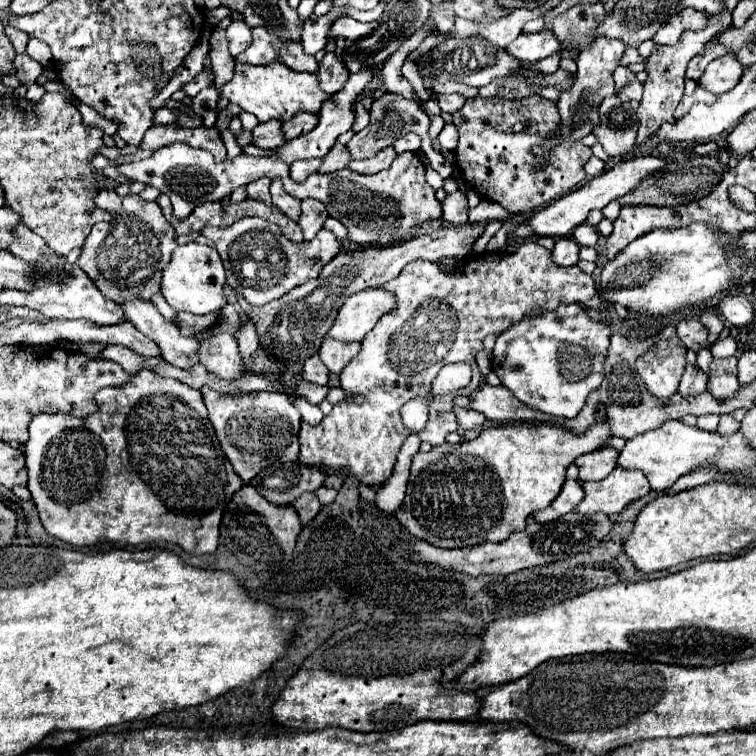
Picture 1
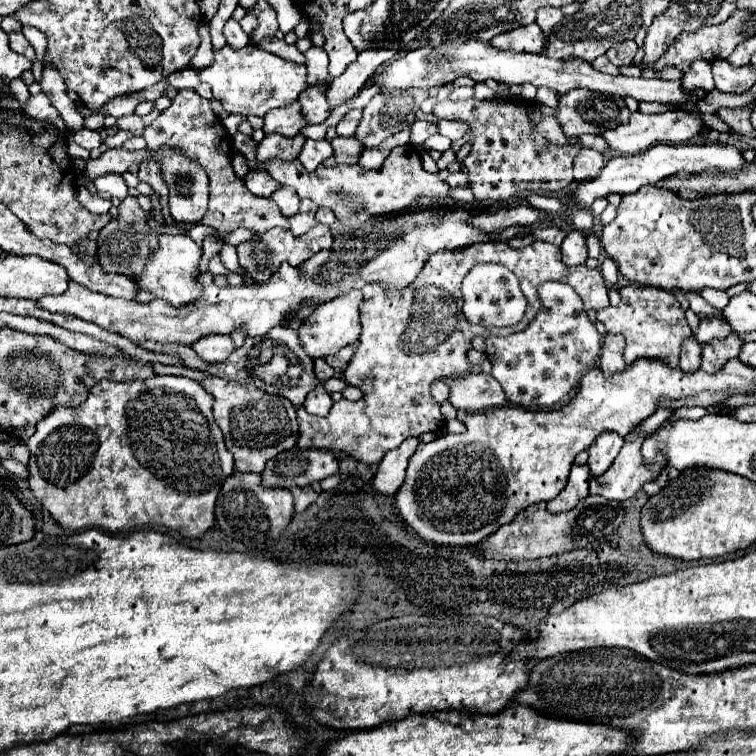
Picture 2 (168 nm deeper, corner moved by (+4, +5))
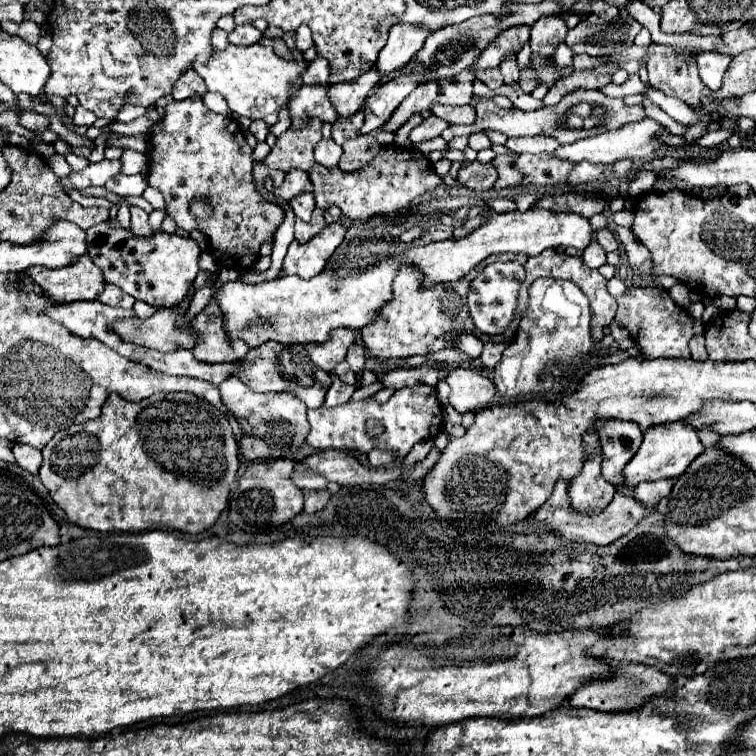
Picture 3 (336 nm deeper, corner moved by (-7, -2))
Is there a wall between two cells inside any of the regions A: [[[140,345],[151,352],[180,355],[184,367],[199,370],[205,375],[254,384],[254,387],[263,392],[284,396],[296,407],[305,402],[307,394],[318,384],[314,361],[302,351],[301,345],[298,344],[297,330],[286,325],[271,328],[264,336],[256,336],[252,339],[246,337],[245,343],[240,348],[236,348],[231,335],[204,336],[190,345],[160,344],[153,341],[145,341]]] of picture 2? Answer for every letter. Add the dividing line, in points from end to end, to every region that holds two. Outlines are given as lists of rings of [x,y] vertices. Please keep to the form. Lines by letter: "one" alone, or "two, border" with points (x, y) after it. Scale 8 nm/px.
A: two, border (190, 345), (201, 358), (211, 363), (224, 360), (236, 348)

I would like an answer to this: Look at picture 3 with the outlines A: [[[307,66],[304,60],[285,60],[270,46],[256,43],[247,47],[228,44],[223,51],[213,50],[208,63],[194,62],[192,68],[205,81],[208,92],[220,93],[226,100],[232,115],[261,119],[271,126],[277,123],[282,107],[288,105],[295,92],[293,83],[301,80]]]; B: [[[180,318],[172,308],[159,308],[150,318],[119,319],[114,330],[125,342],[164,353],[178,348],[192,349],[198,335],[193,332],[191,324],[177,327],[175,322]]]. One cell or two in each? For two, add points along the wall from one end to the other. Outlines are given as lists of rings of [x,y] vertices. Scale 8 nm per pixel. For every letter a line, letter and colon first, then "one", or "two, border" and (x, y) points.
A: one
B: one

